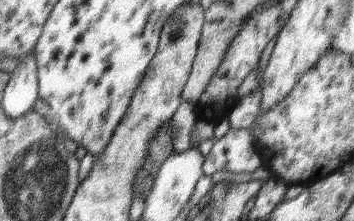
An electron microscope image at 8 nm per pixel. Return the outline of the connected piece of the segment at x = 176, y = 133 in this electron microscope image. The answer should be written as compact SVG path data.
M181 101L171 122L171 143L176 153L190 149L192 126L197 119L196 104L190 101Z

